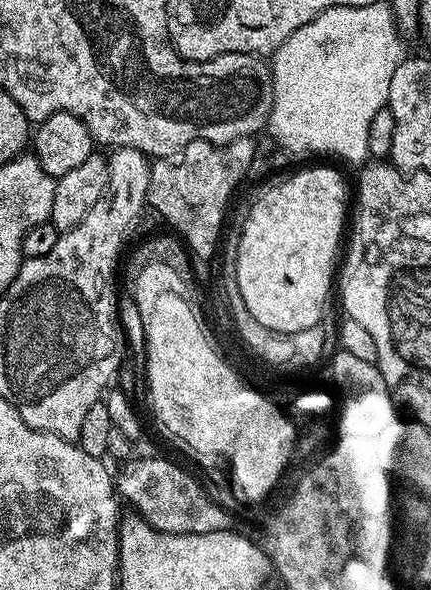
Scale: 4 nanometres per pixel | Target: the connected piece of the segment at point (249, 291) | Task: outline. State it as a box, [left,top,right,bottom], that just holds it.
[235,165,346,333]

